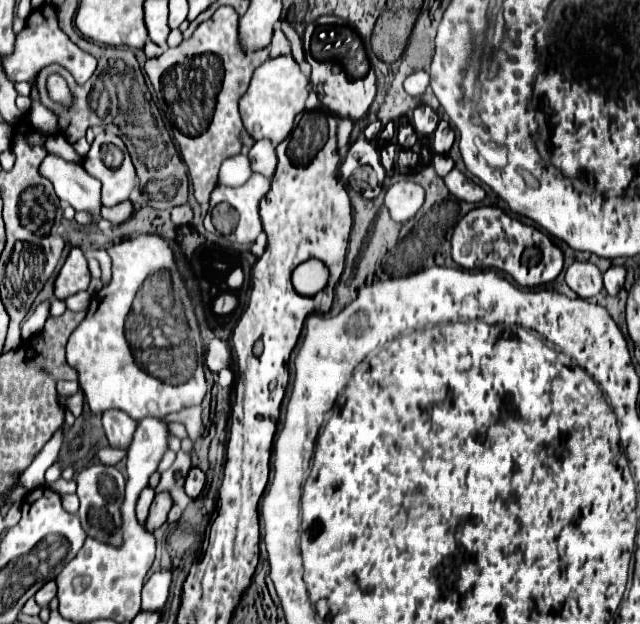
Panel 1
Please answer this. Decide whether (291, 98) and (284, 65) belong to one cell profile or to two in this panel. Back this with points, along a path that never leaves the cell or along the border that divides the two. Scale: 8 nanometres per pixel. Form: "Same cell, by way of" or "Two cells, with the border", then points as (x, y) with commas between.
Same cell, by way of (291, 82)

